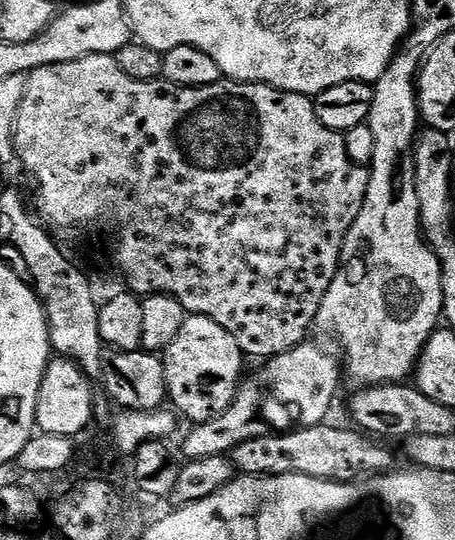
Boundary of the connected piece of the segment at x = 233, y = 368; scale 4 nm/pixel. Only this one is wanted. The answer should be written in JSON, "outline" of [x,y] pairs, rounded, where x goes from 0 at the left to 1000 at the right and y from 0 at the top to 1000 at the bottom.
{"outline":[[[413,583],[409,596],[398,604],[398,619],[367,644],[356,661],[363,678],[363,707],[367,709],[367,737],[374,754],[396,772],[420,778],[422,787],[448,785],[462,778],[475,778],[514,750],[527,724],[525,702],[534,696],[534,672],[538,661],[530,641],[521,641],[521,626],[495,611],[495,604],[477,604],[468,589],[457,585]]]}

